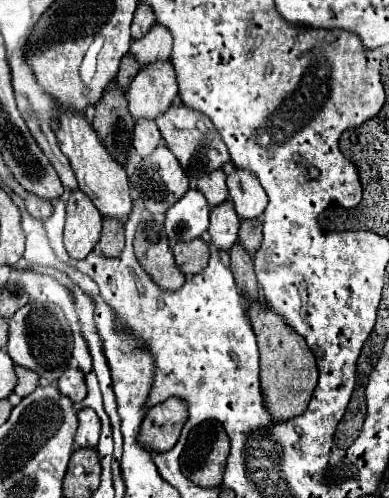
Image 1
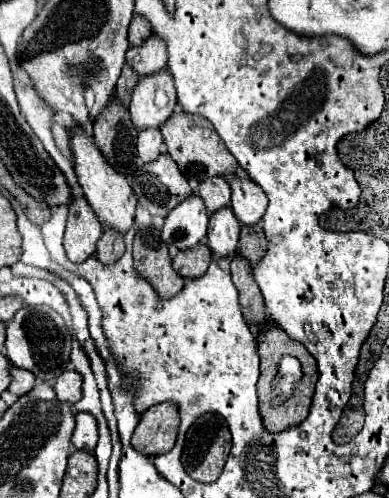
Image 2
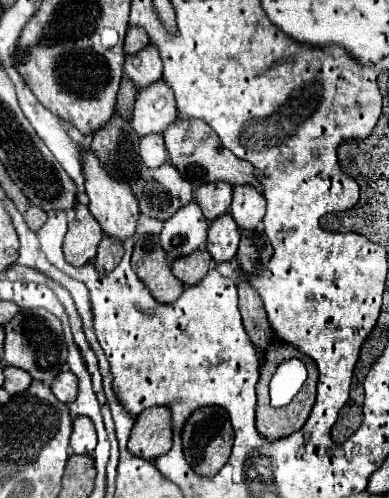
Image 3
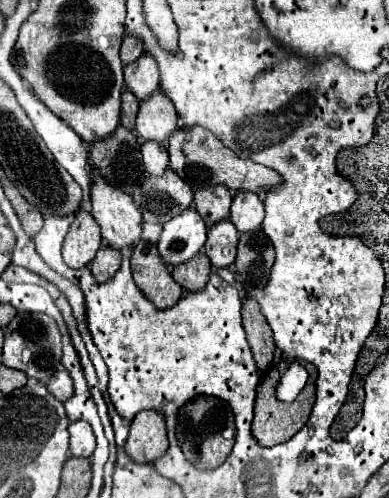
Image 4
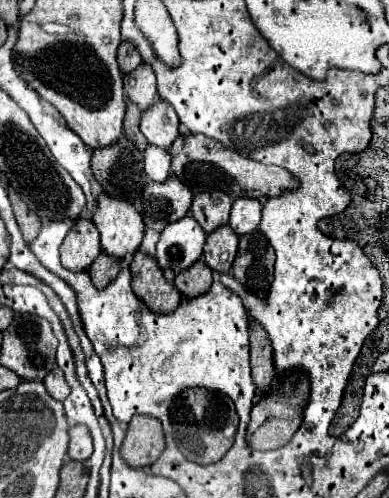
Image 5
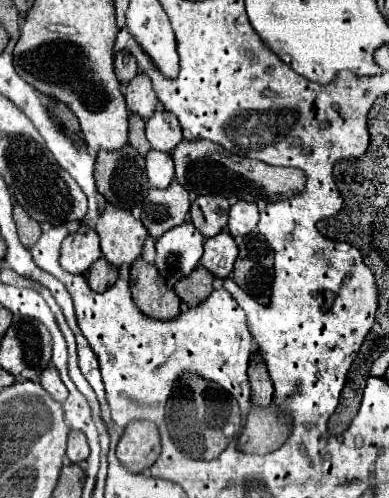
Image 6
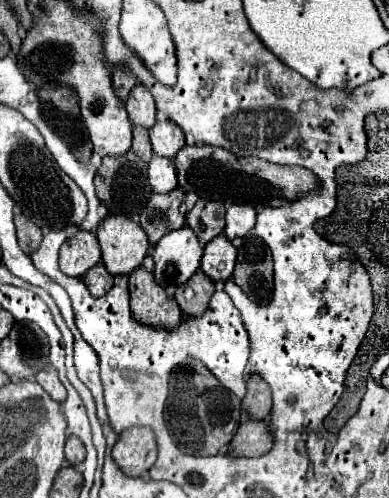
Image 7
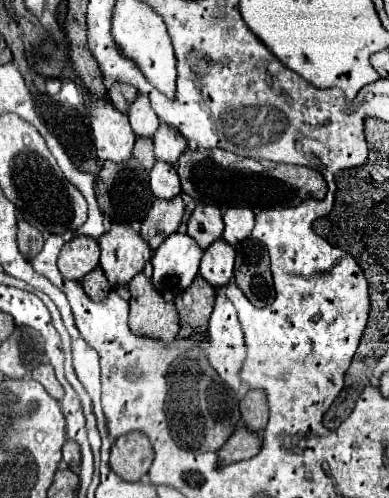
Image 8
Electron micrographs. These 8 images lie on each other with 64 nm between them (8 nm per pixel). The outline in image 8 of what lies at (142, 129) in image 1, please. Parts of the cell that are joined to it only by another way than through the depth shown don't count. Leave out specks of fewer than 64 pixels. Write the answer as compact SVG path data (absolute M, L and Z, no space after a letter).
M158 162L150 170L150 188L152 188L154 196L160 200L172 200L172 198L180 196L182 188L180 188L180 178L176 176L176 166Z

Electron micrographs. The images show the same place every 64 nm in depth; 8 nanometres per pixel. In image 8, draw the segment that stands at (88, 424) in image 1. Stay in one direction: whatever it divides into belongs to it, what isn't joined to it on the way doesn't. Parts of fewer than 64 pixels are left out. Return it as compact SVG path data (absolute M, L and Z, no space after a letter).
M68 440L68 442L64 444L62 452L64 452L64 458L62 458L62 460L64 460L64 464L66 464L66 466L76 468L76 466L80 464L80 448L78 448L78 444L76 444L76 442Z

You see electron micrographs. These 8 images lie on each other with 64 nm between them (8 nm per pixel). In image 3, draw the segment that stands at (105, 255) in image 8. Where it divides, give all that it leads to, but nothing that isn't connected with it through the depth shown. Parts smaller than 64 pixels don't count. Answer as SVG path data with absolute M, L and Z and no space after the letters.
M94 152L84 154L84 176L86 176L86 194L90 198L88 208L90 208L92 216L98 220L98 224L102 226L102 232L108 238L116 238L116 240L132 238L136 234L136 224L138 224L138 218L140 218L140 210L138 210L138 202L136 202L130 186L110 178L108 172L100 166Z

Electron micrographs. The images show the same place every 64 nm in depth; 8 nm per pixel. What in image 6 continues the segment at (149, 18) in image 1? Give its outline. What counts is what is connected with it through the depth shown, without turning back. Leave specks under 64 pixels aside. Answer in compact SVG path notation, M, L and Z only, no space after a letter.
M118 52L114 56L114 72L116 72L116 78L120 80L120 86L126 86L128 80L132 80L132 76L138 74L136 60L126 52Z

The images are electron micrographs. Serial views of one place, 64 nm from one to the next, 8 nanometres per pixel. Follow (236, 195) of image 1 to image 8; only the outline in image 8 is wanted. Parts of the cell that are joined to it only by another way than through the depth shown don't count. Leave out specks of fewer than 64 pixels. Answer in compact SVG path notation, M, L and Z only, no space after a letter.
M230 208L224 212L224 226L222 238L234 246L250 236L254 228L254 212L250 208Z

